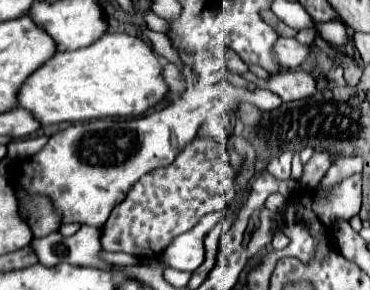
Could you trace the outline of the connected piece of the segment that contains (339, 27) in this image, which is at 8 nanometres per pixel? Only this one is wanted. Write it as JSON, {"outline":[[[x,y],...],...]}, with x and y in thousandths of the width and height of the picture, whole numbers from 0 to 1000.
{"outline":[[[895,69],[895,76],[873,76],[873,83],[851,83],[857,110],[889,138],[905,159],[927,159],[938,145],[938,97],[927,76],[916,69]]]}

